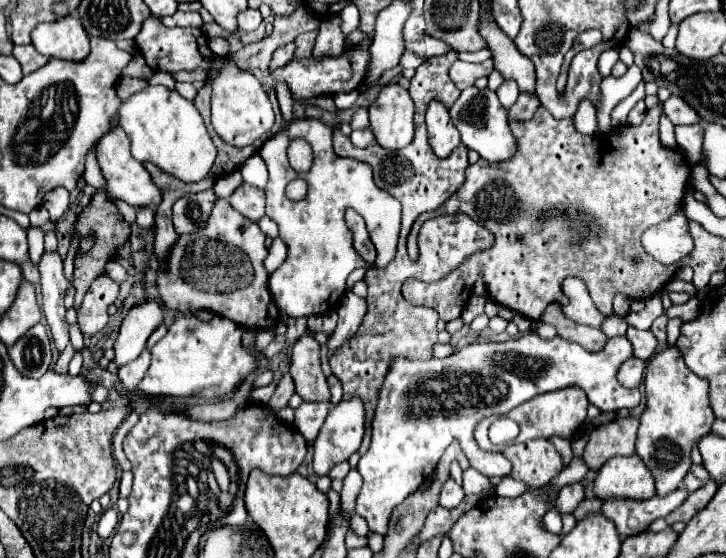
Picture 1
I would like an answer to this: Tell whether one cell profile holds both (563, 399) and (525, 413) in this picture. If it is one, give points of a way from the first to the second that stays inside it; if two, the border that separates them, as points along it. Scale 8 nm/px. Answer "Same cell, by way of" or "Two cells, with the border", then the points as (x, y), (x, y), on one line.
Same cell, by way of (543, 404)

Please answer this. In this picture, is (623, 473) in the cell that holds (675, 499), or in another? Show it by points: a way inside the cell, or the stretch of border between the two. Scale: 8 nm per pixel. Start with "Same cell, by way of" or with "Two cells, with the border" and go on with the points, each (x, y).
Two cells, with the border (601, 500), (613, 497), (647, 500), (657, 495)

